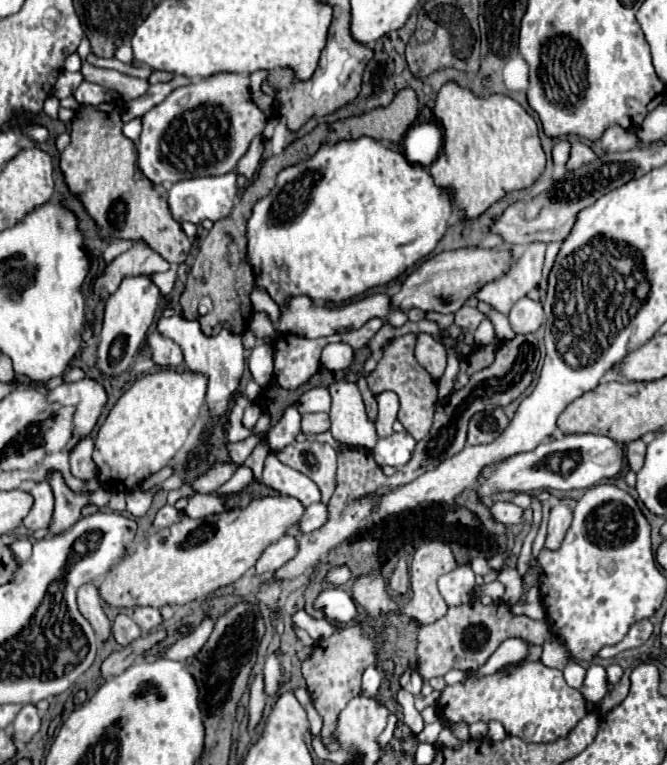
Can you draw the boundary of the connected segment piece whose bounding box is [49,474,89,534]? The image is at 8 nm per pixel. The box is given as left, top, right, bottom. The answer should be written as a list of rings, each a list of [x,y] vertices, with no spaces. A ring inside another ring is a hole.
[[[51,474],[51,480],[49,480],[51,488],[53,488],[53,494],[55,494],[55,512],[53,512],[53,522],[49,526],[49,530],[53,534],[59,534],[61,530],[67,530],[71,528],[79,516],[81,516],[81,506],[89,502],[89,498],[85,496],[79,496],[79,494],[73,494],[61,474]]]

